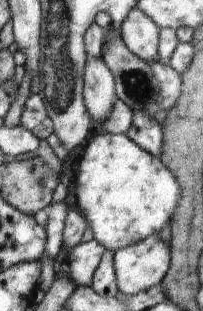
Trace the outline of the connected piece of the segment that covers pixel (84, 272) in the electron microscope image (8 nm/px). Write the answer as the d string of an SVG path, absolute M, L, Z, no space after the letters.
M96 239L88 243L80 243L68 255L68 275L78 286L91 287L94 273L107 251Z

